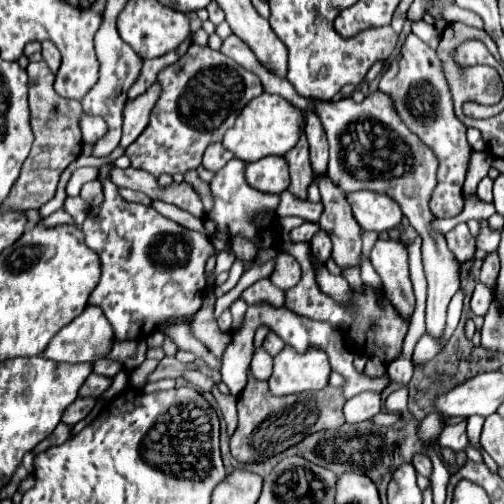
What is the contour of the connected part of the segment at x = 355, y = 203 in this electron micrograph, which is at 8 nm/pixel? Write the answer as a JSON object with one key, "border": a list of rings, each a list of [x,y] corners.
{"border":[[[358,190],[348,192],[346,200],[352,208],[352,216],[356,218],[362,230],[386,232],[396,228],[402,220],[402,212],[398,204],[390,200],[390,196],[382,196],[370,190]]]}

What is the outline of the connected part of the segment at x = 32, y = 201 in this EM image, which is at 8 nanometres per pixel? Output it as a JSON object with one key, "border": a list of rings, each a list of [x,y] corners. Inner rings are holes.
{"border":[[[44,60],[30,62],[28,68],[28,108],[30,108],[30,126],[34,134],[32,150],[22,166],[18,180],[14,182],[8,198],[2,208],[42,208],[56,194],[56,184],[60,174],[70,162],[82,154],[82,134],[78,120],[82,116],[82,106],[78,100],[62,98],[54,92],[54,74]]]}

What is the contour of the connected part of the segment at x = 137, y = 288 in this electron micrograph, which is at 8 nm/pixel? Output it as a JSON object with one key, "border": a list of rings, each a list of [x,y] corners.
{"border":[[[114,162],[100,166],[102,174],[98,180],[104,188],[104,202],[92,208],[82,224],[86,244],[98,252],[102,260],[102,276],[88,304],[104,310],[118,340],[140,340],[140,330],[150,334],[162,324],[168,324],[164,334],[170,340],[180,340],[180,344],[176,344],[178,350],[194,352],[198,358],[204,358],[212,370],[220,370],[220,360],[206,352],[190,330],[190,320],[202,308],[206,290],[204,266],[208,254],[216,254],[216,248],[208,242],[206,234],[186,230],[150,206],[126,202],[110,180],[112,168]]]}

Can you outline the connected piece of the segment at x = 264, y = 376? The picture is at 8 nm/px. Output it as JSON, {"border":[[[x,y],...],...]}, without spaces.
{"border":[[[256,350],[252,356],[252,374],[258,380],[268,380],[272,374],[272,364],[274,364],[274,358],[268,352]]]}

